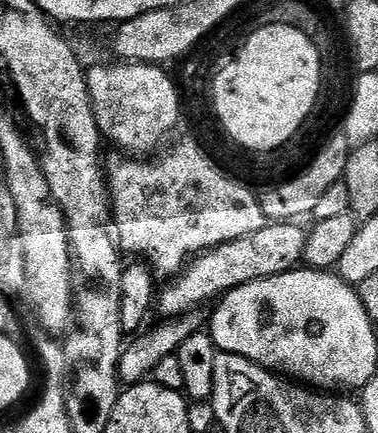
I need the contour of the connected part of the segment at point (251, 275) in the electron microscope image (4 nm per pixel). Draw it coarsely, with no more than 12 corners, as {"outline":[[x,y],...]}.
{"outline":[[273,221],[194,256],[160,288],[181,317],[239,285],[294,270],[308,236]]}

